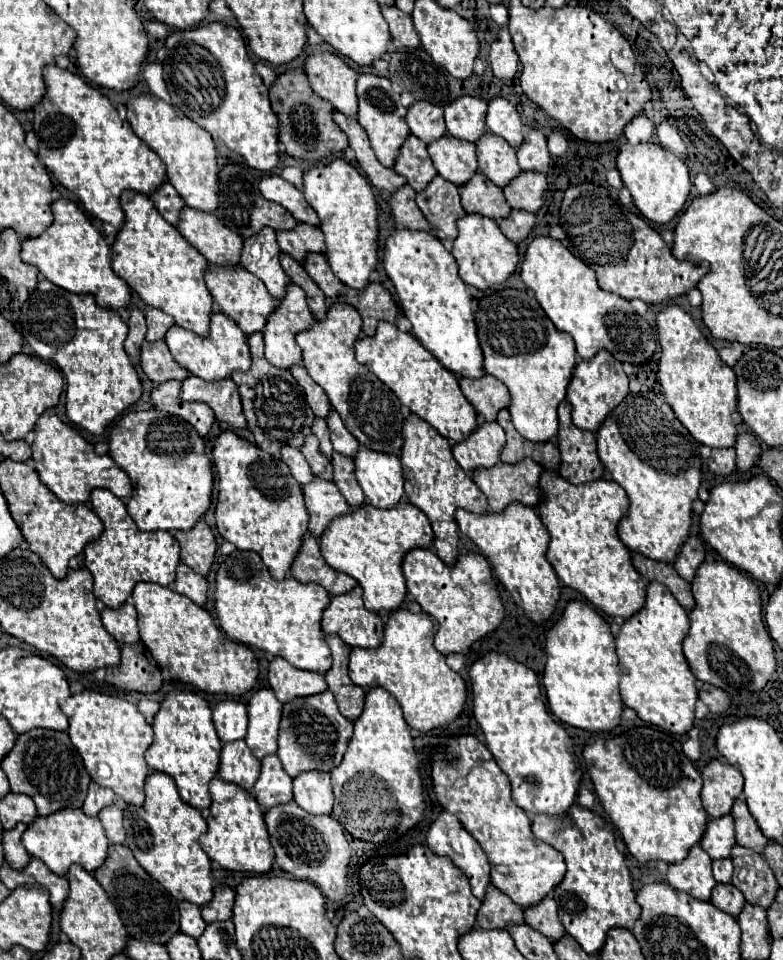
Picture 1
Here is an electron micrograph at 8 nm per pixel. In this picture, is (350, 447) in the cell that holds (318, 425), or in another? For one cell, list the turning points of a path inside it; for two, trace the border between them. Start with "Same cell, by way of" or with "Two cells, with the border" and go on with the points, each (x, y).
Two cells, with the border (325, 418), (329, 429), (330, 439), (333, 445), (333, 452)

